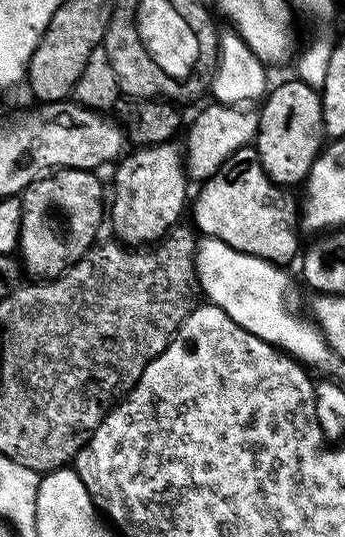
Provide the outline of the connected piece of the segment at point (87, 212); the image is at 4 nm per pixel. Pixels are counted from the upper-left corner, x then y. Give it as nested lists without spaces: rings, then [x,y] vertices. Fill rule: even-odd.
[[[59,168],[42,175],[20,193],[23,222],[17,246],[26,273],[34,272],[37,278],[61,276],[66,268],[94,247],[101,216],[103,220],[101,184],[95,177],[92,171]]]

